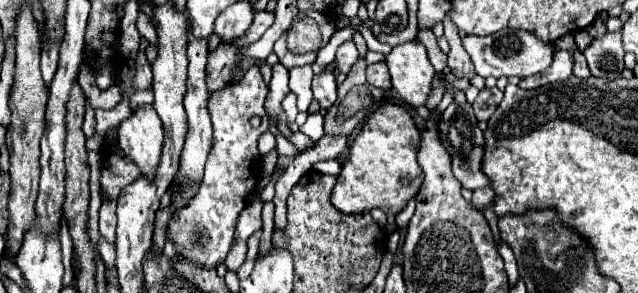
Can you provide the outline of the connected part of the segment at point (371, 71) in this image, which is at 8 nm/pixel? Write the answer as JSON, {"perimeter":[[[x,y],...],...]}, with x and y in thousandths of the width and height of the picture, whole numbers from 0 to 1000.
{"perimeter":[[[597,208],[597,215],[578,222],[578,229],[575,229],[575,276],[578,276],[585,297],[613,304],[613,263],[610,263],[607,215],[603,215],[603,208]]]}

